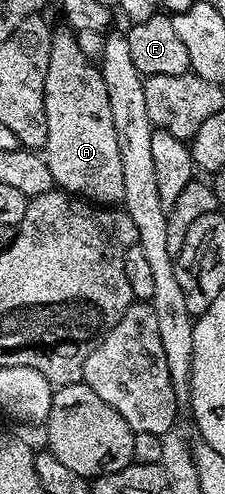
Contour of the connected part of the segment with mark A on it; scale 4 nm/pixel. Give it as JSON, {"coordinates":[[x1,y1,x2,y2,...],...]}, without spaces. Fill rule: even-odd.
{"coordinates":[[56,31,51,42,46,83,44,84,44,112,47,115,47,140,43,157,51,169,54,185,74,196,86,198,99,206,113,206,123,200,123,164,119,155,118,137,111,115,111,104,107,97,107,86,103,82,101,69,91,64,77,37,72,31]]}

